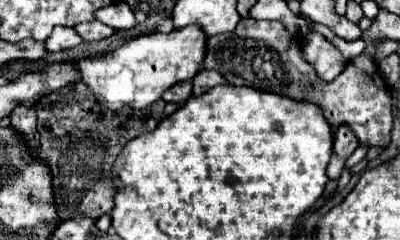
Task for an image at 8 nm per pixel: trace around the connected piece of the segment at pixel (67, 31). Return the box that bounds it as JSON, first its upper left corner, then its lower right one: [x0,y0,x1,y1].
[45,27,81,53]

